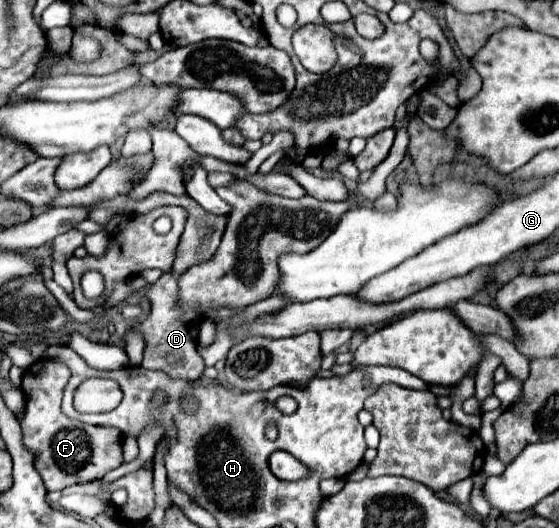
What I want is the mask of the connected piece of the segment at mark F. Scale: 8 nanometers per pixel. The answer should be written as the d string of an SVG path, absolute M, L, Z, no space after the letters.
M39 359L23 373L21 389L25 393L23 447L33 453L35 469L47 491L61 491L69 485L103 479L105 473L121 465L121 433L115 427L95 427L73 421L61 413L63 389L69 381L69 367L57 359Z

